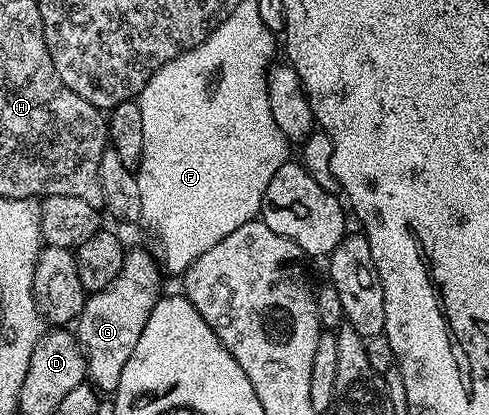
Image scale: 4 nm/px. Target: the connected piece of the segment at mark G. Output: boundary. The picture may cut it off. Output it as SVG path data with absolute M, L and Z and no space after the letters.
M135 247L123 256L121 273L105 289L90 292L84 298L83 312L78 317L77 338L87 356L87 379L100 392L113 393L121 381L121 369L125 361L133 357L137 341L141 338L141 329L149 321L153 305L161 298L159 291L161 267L150 250L142 251Z

